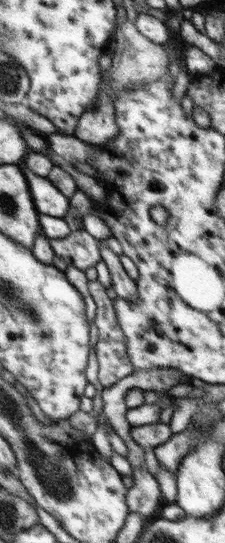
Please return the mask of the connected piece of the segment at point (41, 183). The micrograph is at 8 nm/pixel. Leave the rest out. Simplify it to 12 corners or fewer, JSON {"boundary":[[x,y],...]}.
{"boundary":[[27,166],[29,187],[40,213],[63,218],[69,199],[47,177]]}

